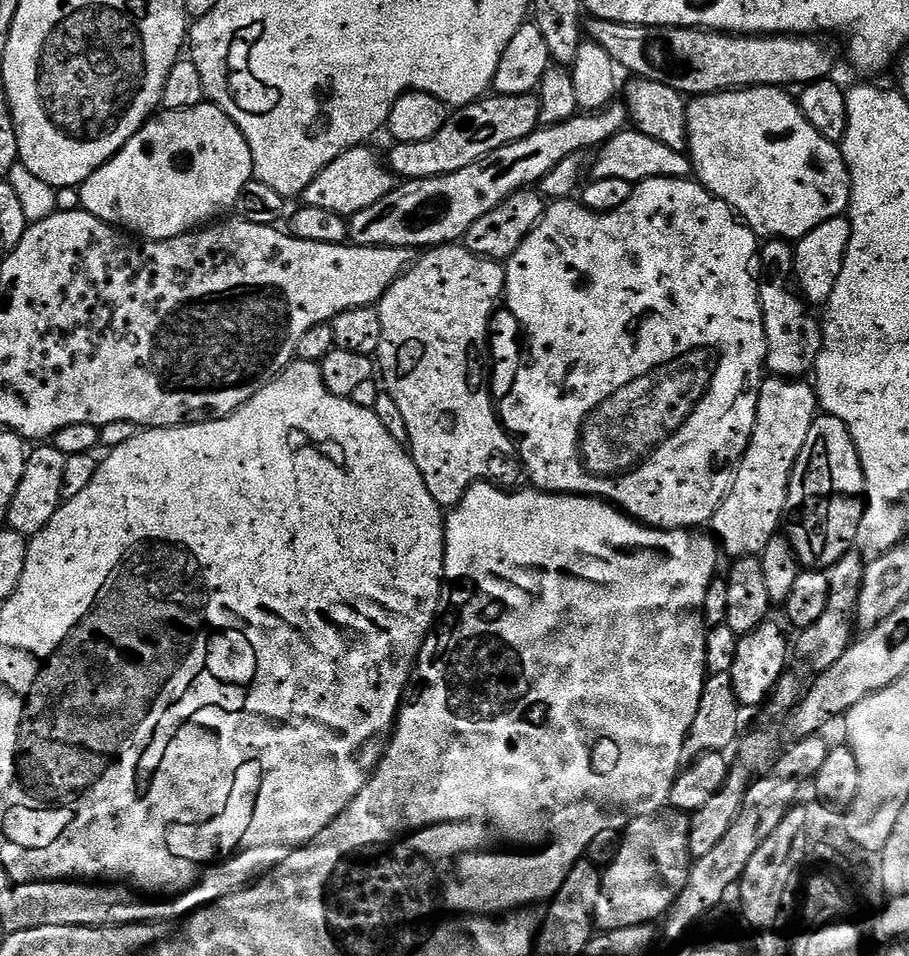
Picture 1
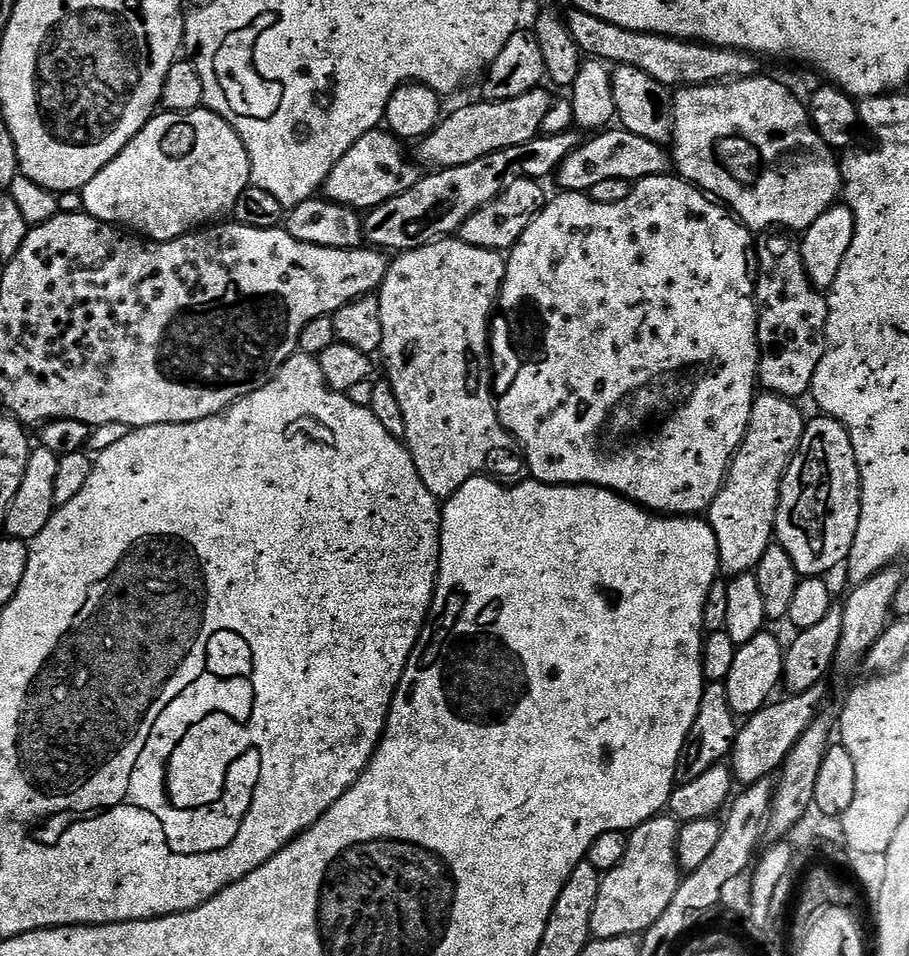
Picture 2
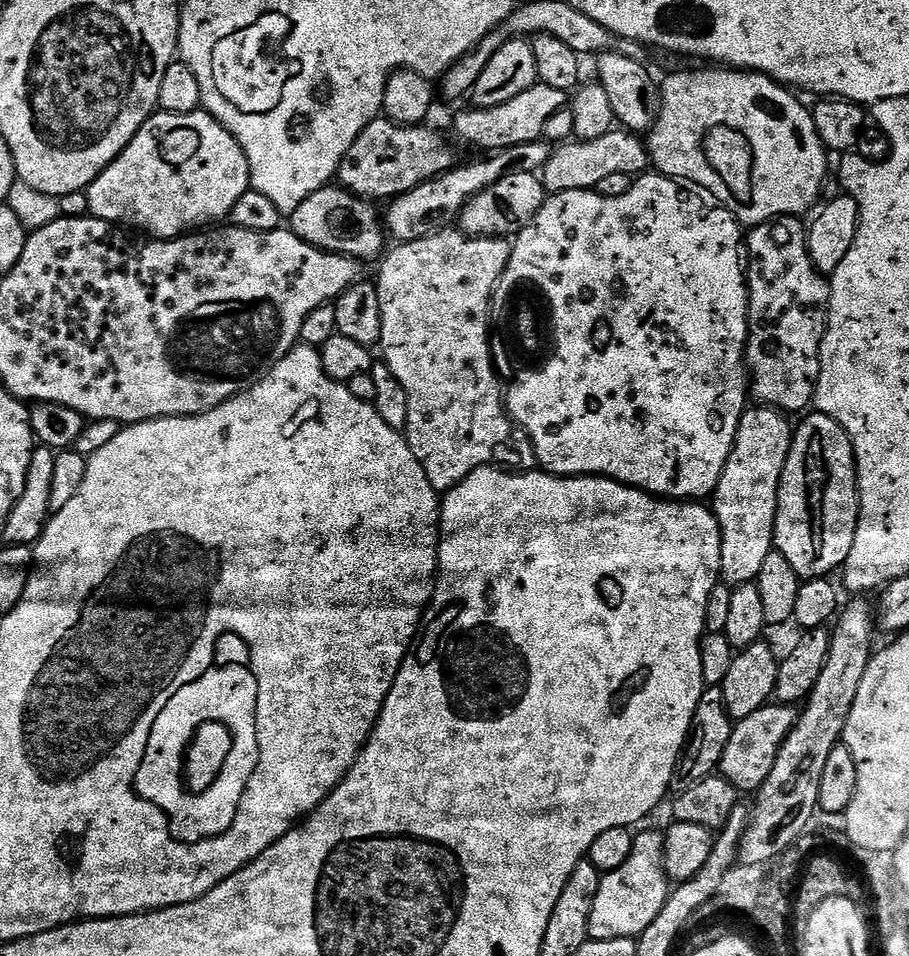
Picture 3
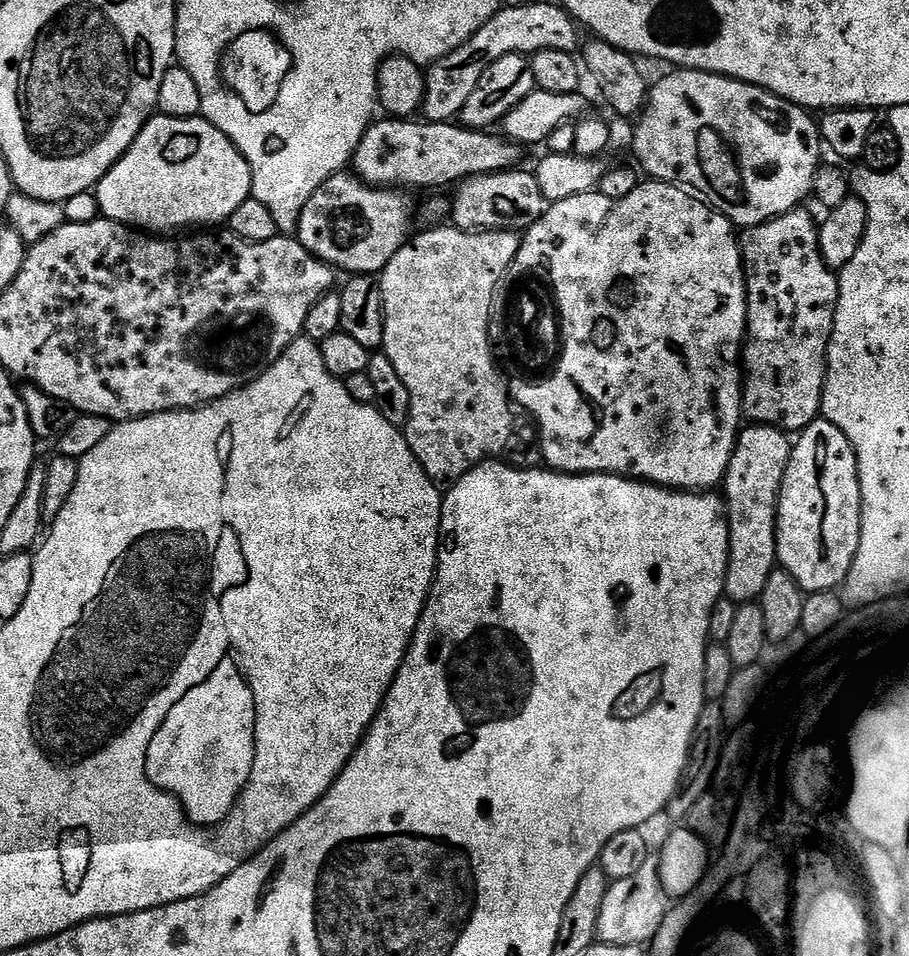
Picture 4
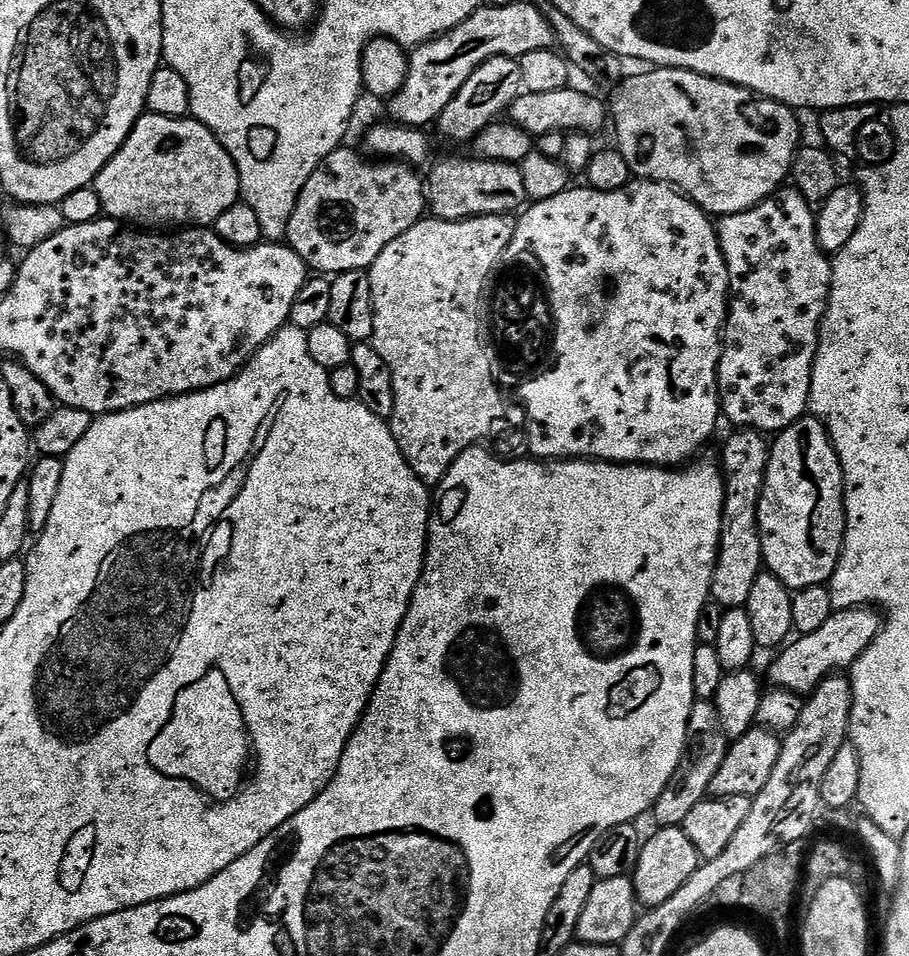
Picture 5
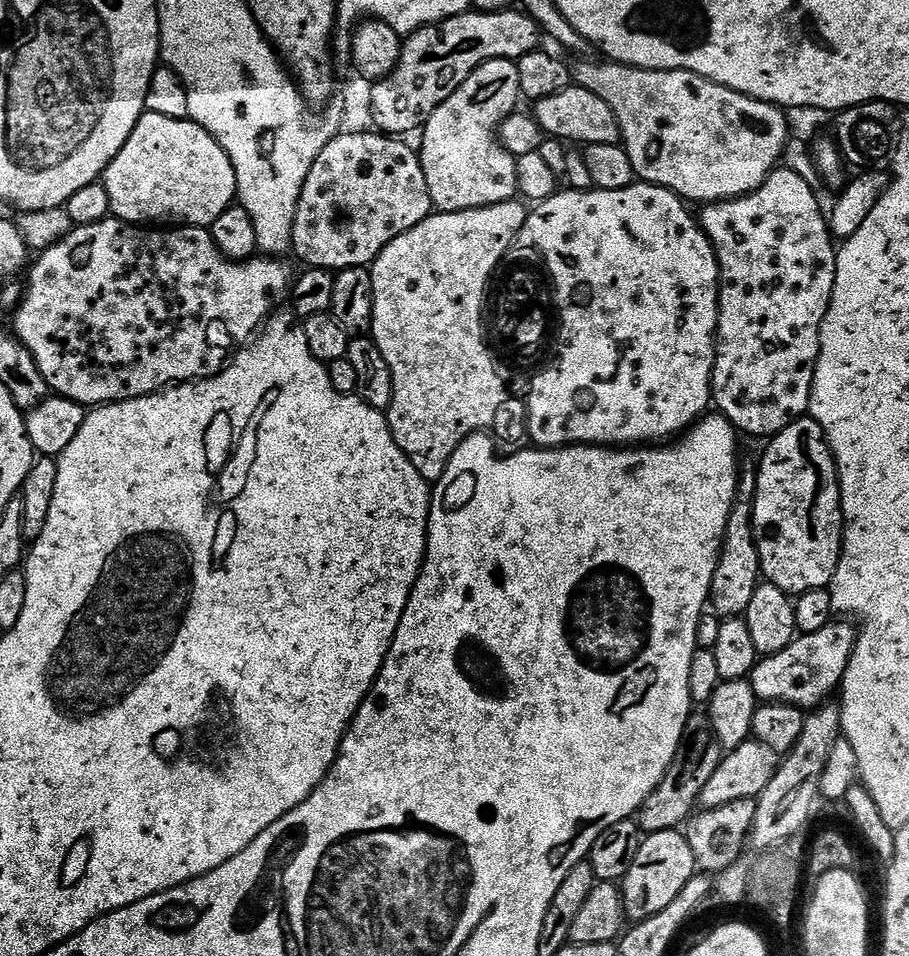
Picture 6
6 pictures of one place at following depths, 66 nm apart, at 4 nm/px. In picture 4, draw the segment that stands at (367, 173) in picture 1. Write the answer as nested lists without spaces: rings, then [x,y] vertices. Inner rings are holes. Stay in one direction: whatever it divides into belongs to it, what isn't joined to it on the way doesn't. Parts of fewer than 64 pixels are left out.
[[[383,118],[369,123],[362,134],[356,152],[350,157],[350,168],[366,184],[378,188],[403,186],[408,188],[436,188],[439,184],[451,185],[470,176],[481,176],[490,172],[506,172],[517,167],[521,145],[503,134],[495,136],[492,130],[465,128],[456,122],[425,122],[420,118]]]

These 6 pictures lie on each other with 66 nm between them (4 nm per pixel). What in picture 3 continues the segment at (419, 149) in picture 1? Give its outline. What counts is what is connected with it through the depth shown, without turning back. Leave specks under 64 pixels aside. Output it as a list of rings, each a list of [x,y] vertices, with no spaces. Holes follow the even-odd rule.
[[[536,83],[530,90],[522,90],[518,98],[510,98],[510,102],[502,102],[502,106],[493,108],[469,107],[468,112],[460,112],[452,124],[452,132],[470,148],[481,148],[481,153],[491,154],[502,148],[518,146],[522,142],[534,142],[544,135],[546,121],[560,108],[569,103],[567,92],[554,90],[554,86]]]

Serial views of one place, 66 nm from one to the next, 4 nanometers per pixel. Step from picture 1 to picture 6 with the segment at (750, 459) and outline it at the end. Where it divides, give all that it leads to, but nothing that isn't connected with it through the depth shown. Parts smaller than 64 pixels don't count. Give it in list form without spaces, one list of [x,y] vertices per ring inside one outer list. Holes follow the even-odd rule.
[[[744,470],[740,473],[740,482],[736,489],[736,504],[726,526],[724,544],[720,547],[718,566],[714,570],[710,608],[721,618],[740,618],[754,598],[754,590],[762,582],[758,546],[752,533],[752,500],[756,497],[756,473]]]

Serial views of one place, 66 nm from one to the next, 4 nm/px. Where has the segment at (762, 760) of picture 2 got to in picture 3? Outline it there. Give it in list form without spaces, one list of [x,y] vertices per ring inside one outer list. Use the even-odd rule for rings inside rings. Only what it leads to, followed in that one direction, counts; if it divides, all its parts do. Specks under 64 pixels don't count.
[[[769,702],[763,708],[754,710],[754,714],[747,718],[735,721],[730,742],[726,742],[726,751],[720,759],[719,775],[741,794],[759,792],[766,778],[770,778],[770,770],[774,770],[774,762],[790,730],[796,725],[797,715],[797,709],[793,705]]]

